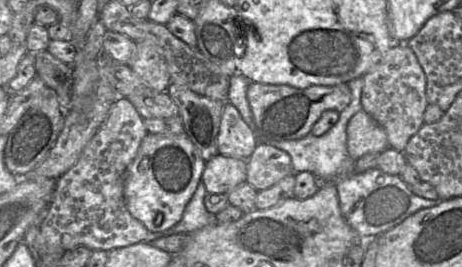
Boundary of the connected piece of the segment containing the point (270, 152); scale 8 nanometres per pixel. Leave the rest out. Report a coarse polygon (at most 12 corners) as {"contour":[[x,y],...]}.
{"contour":[[258,143],[246,182],[257,191],[293,173],[290,155]]}

